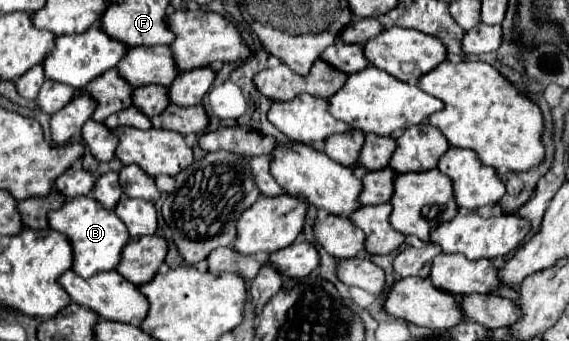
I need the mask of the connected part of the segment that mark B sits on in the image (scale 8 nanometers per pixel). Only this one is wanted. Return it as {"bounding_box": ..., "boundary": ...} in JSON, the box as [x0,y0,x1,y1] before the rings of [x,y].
{"bounding_box":[51,196,129,278],"boundary":[[[75,196],[67,200],[61,206],[61,210],[55,210],[55,214],[51,214],[51,228],[67,234],[67,238],[71,240],[73,244],[71,270],[75,270],[83,278],[91,278],[97,272],[115,270],[121,262],[121,252],[129,242],[127,226],[123,226],[119,216],[113,210],[105,210],[91,196]]]}

